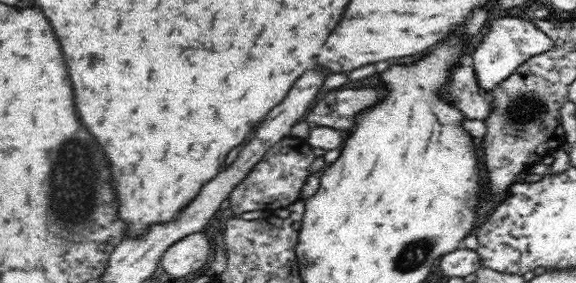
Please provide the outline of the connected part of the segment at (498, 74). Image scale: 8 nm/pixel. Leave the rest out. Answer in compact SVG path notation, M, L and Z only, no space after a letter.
M503 17L493 21L489 33L483 43L473 53L473 64L479 90L485 94L491 93L504 79L516 73L517 69L531 57L549 51L553 47L552 40L540 31L532 21L519 17Z

